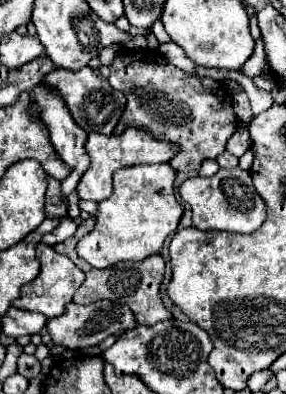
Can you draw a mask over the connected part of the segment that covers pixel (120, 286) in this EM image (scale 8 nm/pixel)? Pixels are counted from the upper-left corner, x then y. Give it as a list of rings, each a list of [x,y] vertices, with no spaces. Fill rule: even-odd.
[[[87,219],[87,221],[81,221],[75,235],[57,243],[53,249],[57,253],[63,253],[67,255],[83,273],[85,273],[85,283],[77,289],[73,301],[79,303],[79,305],[91,305],[93,301],[99,301],[99,299],[109,299],[109,301],[121,301],[121,303],[127,303],[137,319],[139,325],[155,325],[159,321],[167,321],[167,319],[173,319],[171,311],[163,305],[161,301],[161,283],[163,283],[163,275],[165,275],[165,261],[161,255],[151,255],[143,261],[127,261],[127,263],[119,263],[115,267],[109,267],[109,269],[95,269],[91,267],[87,261],[83,261],[77,251],[75,251],[75,245],[77,241],[87,235],[91,229],[95,227],[95,219]]]

